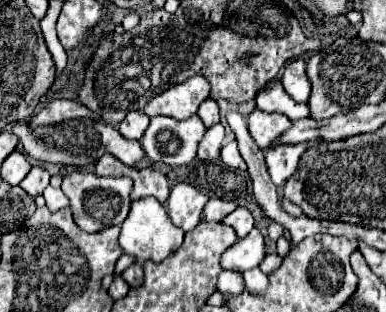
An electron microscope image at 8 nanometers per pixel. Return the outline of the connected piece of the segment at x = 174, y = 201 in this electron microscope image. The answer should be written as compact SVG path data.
M177 183L171 189L169 201L167 201L167 213L177 227L181 227L183 231L191 231L201 221L201 211L207 199L209 197L197 191L193 185Z

